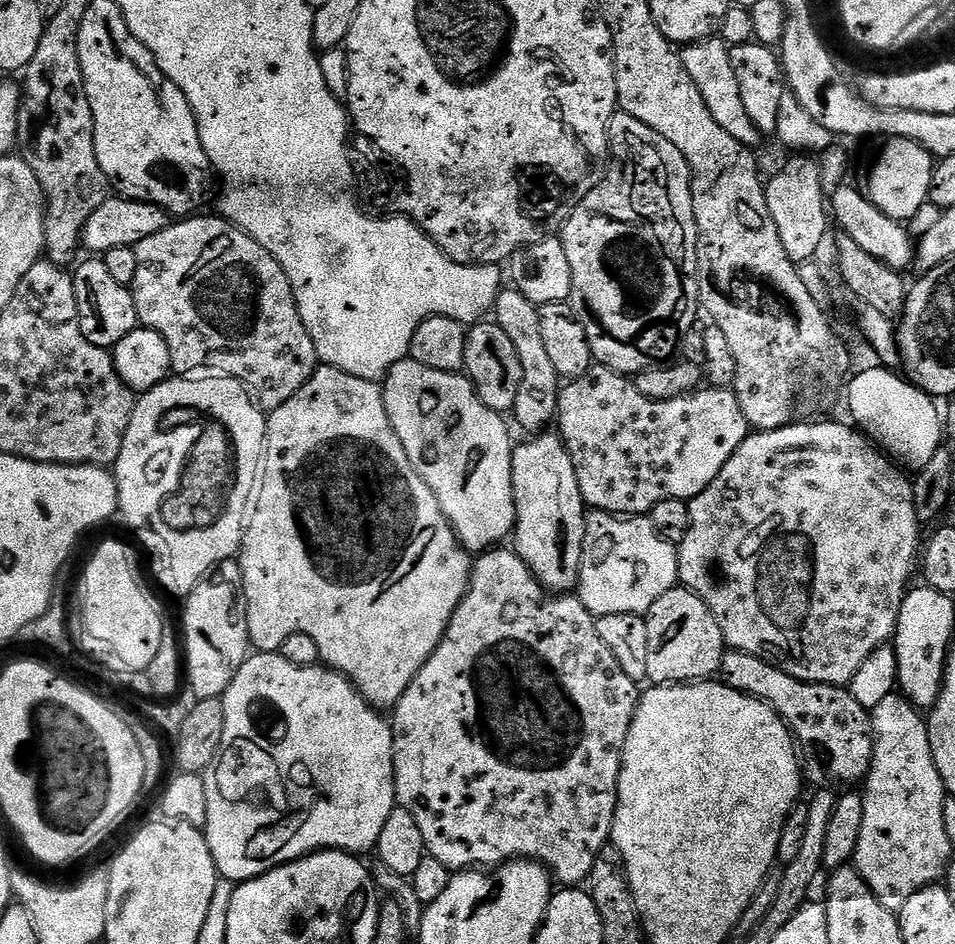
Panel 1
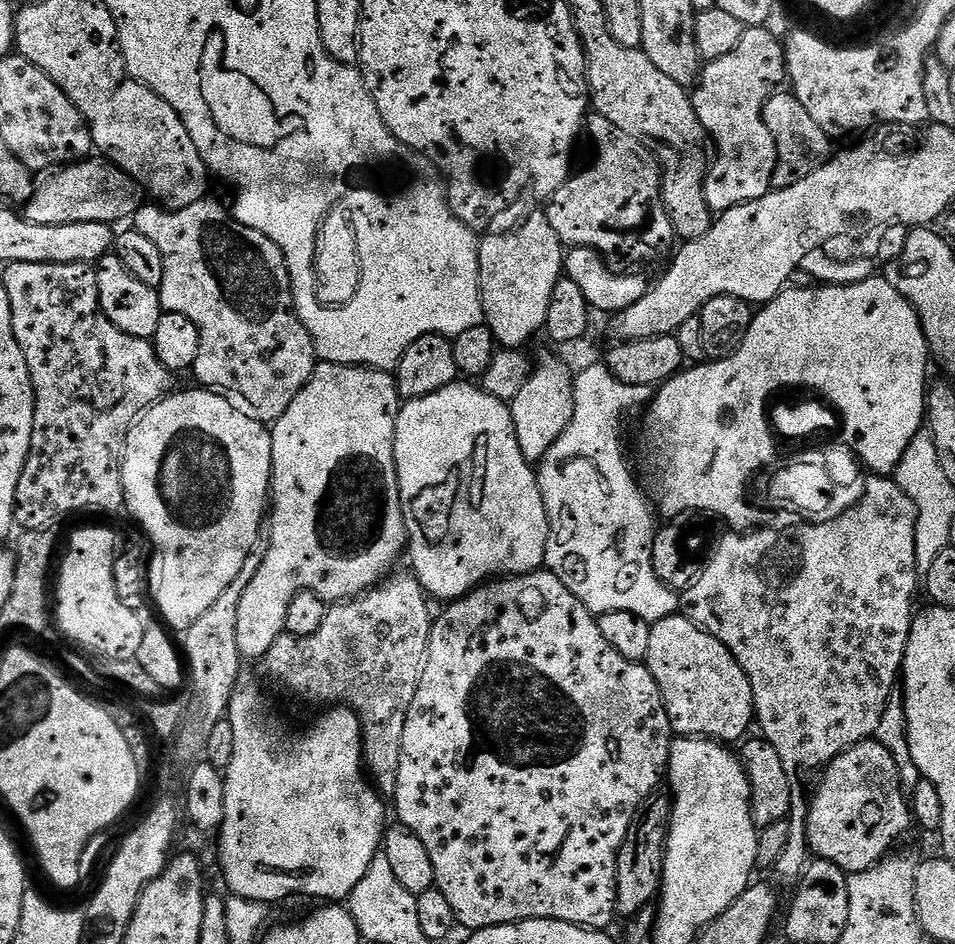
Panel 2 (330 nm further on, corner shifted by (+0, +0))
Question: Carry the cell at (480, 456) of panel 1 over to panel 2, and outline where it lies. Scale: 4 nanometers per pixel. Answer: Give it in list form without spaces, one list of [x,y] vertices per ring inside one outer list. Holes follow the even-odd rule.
[[[457,382],[426,394],[417,400],[407,401],[401,407],[396,419],[396,473],[398,474],[398,486],[400,487],[400,501],[402,502],[402,514],[408,531],[407,555],[412,555],[412,568],[417,580],[420,581],[425,593],[429,597],[451,602],[460,599],[461,596],[479,588],[481,584],[499,577],[501,574],[523,576],[525,572],[535,572],[545,567],[544,555],[548,545],[548,515],[544,499],[540,493],[540,487],[536,481],[536,472],[533,465],[522,454],[518,446],[518,438],[512,421],[512,409],[505,401],[494,398],[483,387],[472,382]]]

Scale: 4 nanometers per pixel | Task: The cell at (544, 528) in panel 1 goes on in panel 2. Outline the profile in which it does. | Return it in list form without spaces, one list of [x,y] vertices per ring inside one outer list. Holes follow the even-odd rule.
[[[556,356],[546,357],[537,368],[535,365],[534,370],[529,371],[527,382],[510,402],[518,446],[529,462],[540,461],[566,426],[570,426],[570,418],[574,418],[575,389],[573,369],[568,369]]]

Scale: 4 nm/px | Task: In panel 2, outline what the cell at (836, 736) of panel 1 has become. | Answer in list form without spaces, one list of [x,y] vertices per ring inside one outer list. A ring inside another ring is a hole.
[[[873,738],[858,742],[852,748],[846,749],[829,762],[823,769],[820,785],[816,793],[810,796],[808,806],[808,847],[813,857],[834,862],[846,873],[870,870],[885,856],[911,828],[914,828],[912,809],[906,789],[900,782],[898,766],[880,741]]]

